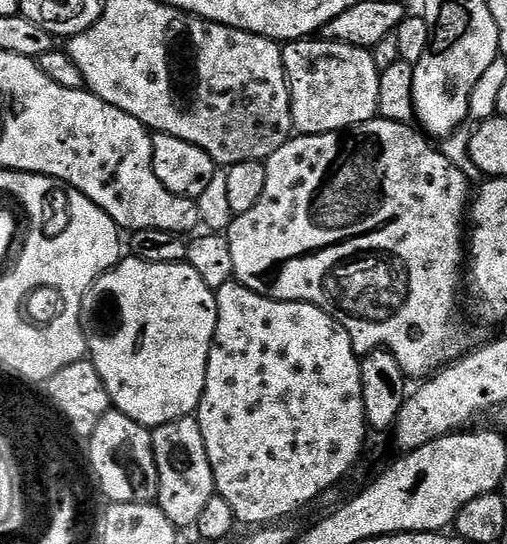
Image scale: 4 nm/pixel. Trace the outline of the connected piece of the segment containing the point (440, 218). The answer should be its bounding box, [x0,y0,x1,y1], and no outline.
[225,117,473,381]

